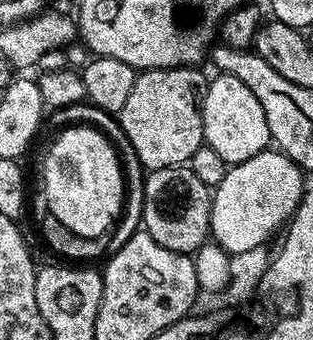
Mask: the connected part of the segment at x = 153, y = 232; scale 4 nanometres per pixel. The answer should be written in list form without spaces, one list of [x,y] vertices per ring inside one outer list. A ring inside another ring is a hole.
[[[191,166],[167,167],[157,171],[148,171],[148,180],[144,183],[144,223],[143,230],[147,231],[158,245],[170,249],[174,253],[192,255],[200,250],[210,239],[212,225],[212,197],[213,192],[198,177],[194,177]]]

